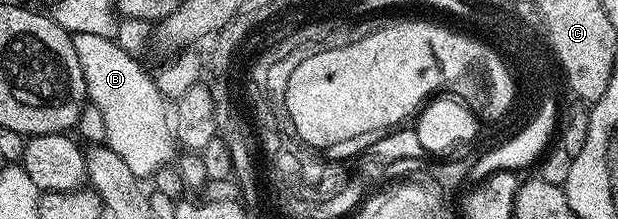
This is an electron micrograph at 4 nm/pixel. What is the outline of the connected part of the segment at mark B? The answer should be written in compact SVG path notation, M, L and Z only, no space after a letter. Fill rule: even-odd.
M93 33L72 36L72 45L83 71L86 96L103 115L106 146L119 154L133 175L146 179L157 164L168 159L173 146L171 123L166 117L167 103L156 80L141 67L139 59L125 52L116 40Z

